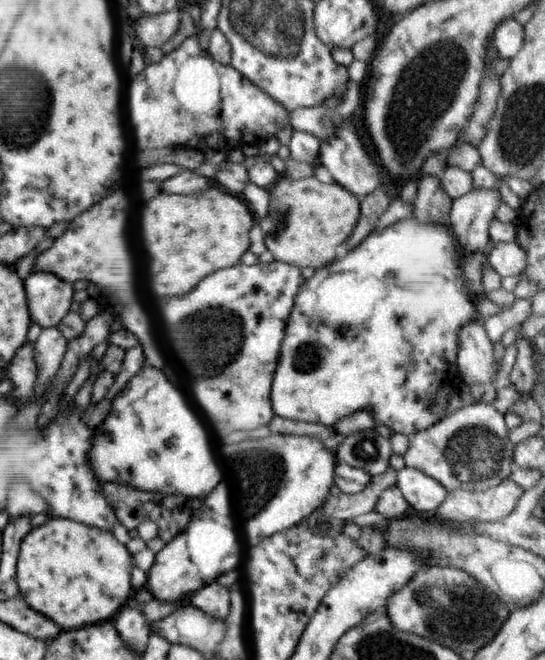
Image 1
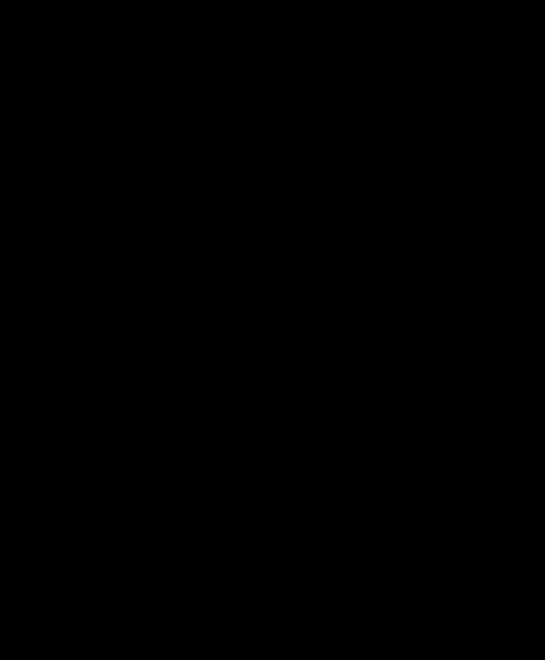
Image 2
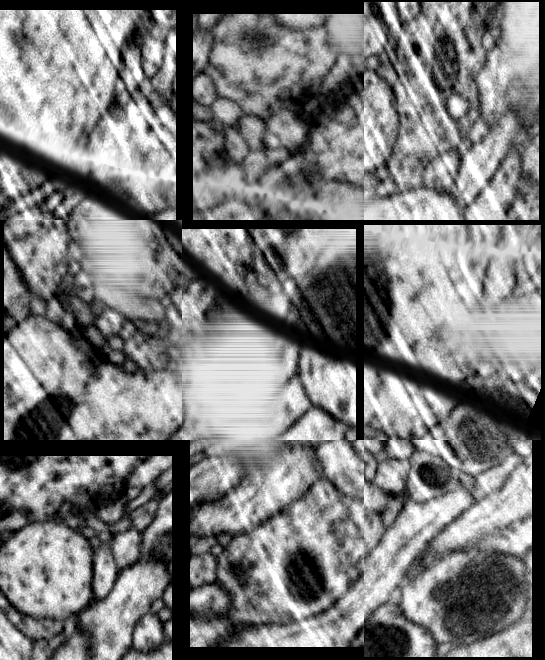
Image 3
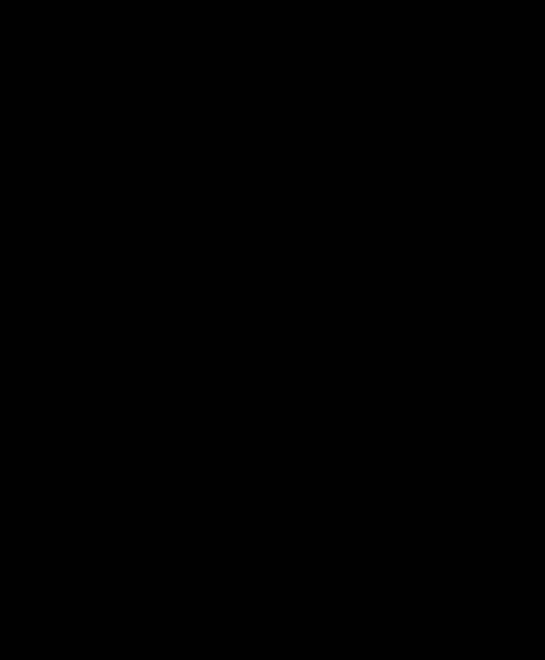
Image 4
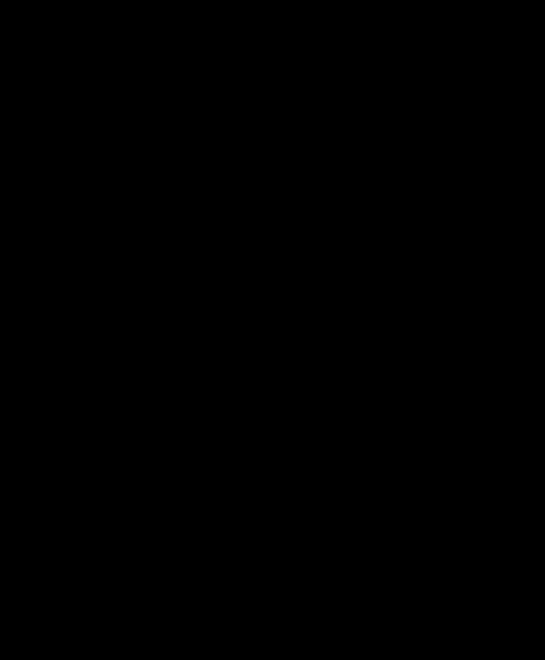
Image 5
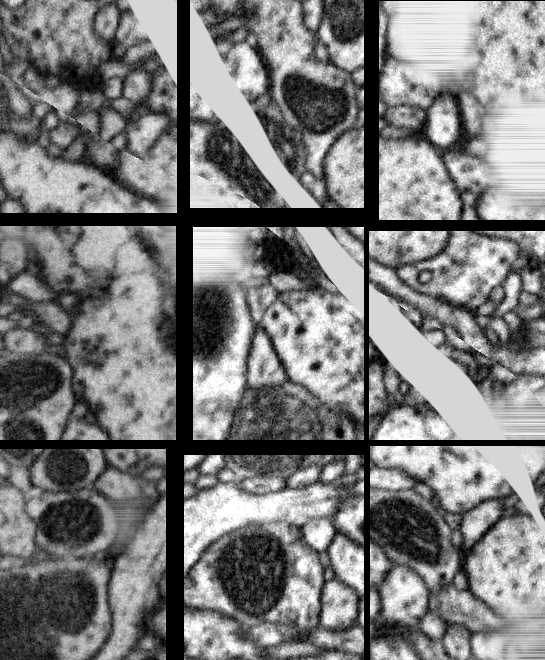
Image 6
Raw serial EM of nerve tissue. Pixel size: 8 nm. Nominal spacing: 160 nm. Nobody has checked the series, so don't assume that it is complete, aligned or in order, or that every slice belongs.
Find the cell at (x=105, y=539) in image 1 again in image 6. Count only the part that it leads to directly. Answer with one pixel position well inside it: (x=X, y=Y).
(x=516, y=568)

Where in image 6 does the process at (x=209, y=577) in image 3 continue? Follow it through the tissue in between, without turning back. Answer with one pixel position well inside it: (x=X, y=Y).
(x=338, y=605)

